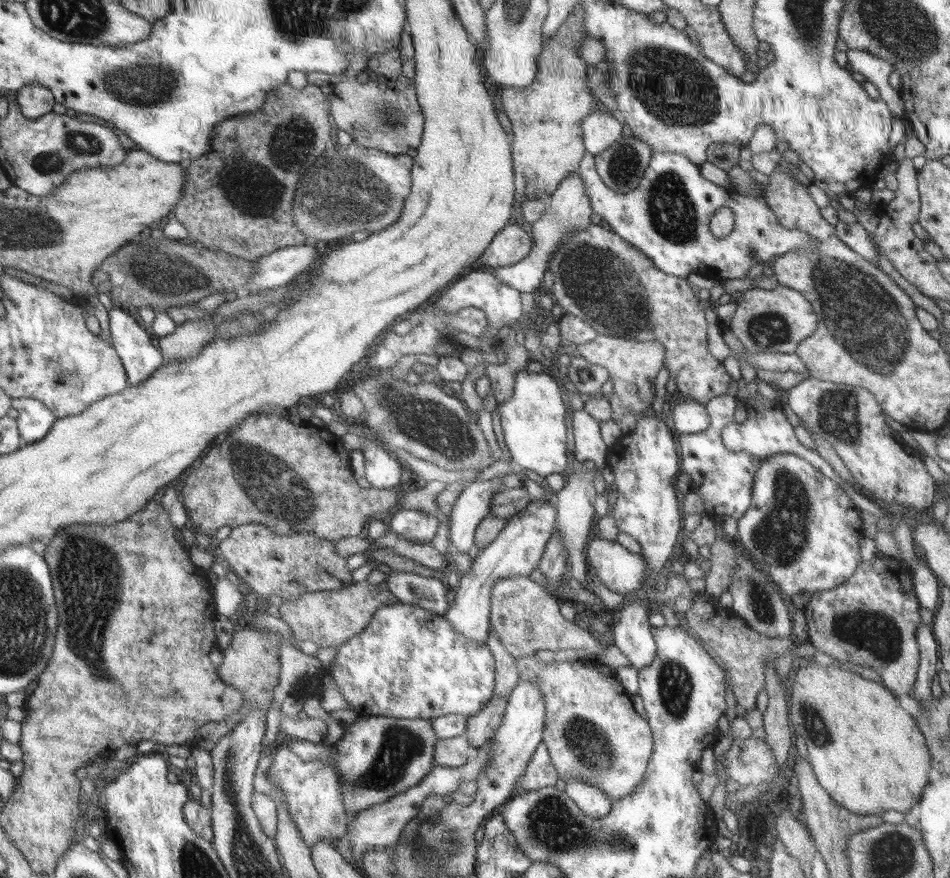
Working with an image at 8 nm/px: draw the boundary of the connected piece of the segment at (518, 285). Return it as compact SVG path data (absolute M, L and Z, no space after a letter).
M578 173L570 174L547 199L545 214L536 222L527 224L535 238L535 246L532 247L531 254L510 266L493 268L496 278L518 292L536 294L541 291L543 276L549 270L548 265L551 262L552 253L566 237L580 229L585 229L591 223L590 216L593 211L588 188L585 187L583 178Z

